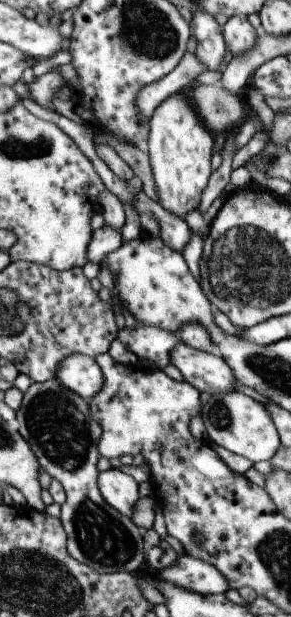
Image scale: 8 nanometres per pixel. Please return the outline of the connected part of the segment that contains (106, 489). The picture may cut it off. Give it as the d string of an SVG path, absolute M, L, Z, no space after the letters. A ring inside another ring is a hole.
M117 468L100 473L100 490L109 505L127 517L133 515L133 507L141 498L139 483L131 475L127 475Z

